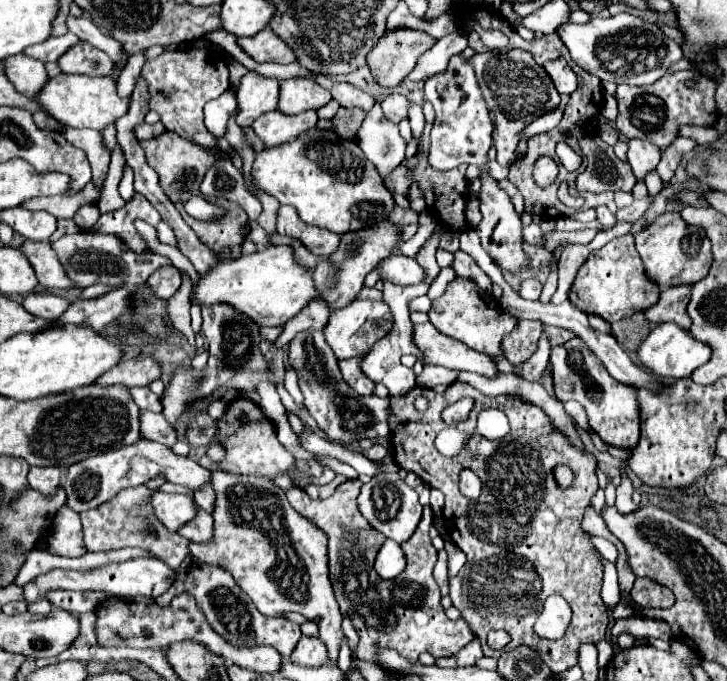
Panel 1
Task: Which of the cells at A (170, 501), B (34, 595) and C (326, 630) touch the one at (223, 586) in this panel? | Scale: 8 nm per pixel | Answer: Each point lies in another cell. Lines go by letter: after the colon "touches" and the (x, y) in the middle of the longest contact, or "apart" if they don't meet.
A: apart
B: touches (170, 586)
C: touches (236, 585)

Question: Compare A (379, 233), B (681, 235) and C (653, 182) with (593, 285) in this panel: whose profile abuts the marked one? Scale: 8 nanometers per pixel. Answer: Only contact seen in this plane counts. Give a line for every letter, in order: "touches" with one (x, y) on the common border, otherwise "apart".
A: apart
B: touches (643, 267)
C: apart

